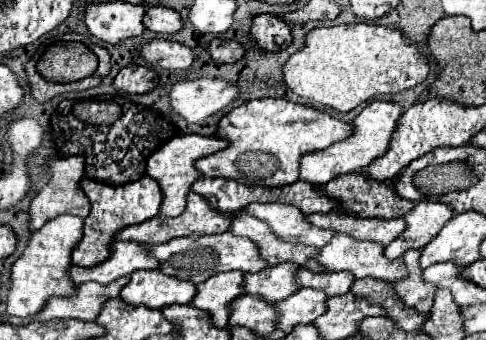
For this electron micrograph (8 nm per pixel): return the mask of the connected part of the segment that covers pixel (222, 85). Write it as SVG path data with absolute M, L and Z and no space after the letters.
M217 78L181 80L169 90L169 104L175 114L187 122L201 122L211 114L221 112L239 96L237 86Z

